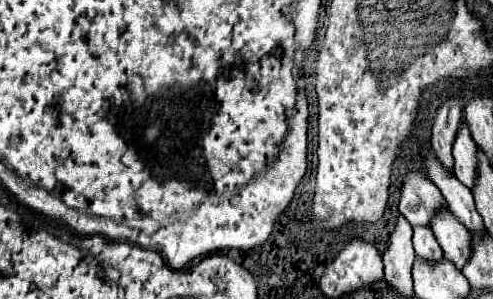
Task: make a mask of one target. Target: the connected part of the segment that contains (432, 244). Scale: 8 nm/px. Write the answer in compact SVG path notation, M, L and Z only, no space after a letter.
M415 226L413 228L413 248L417 252L417 256L425 258L425 260L439 260L443 256L437 238L433 236L433 230L429 226Z

